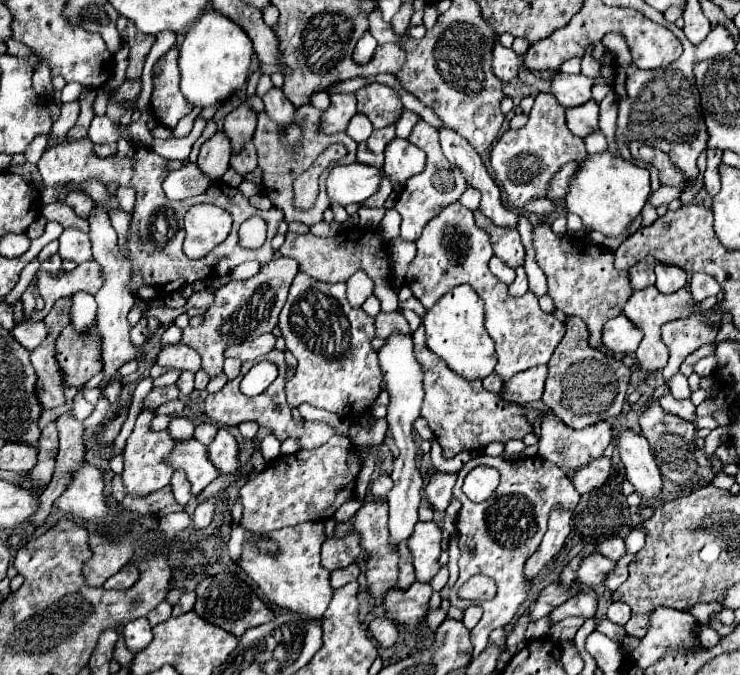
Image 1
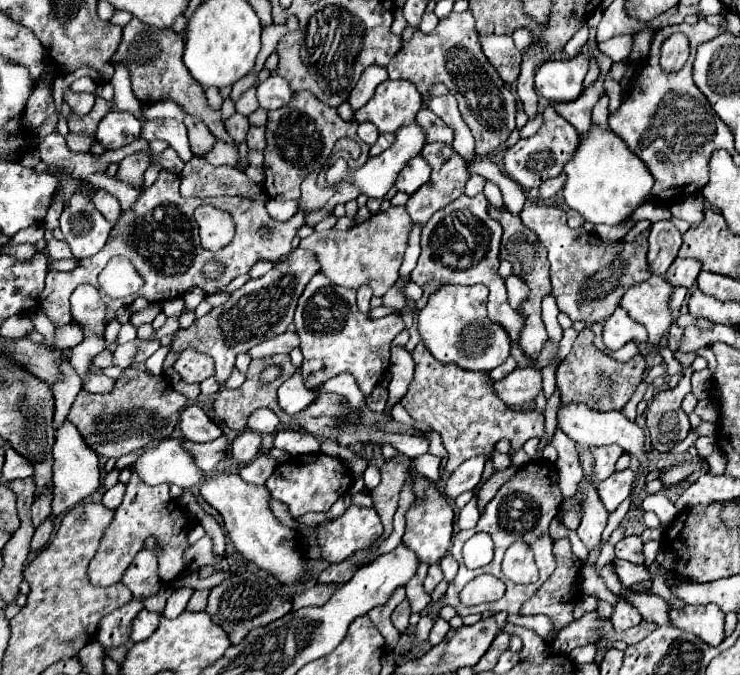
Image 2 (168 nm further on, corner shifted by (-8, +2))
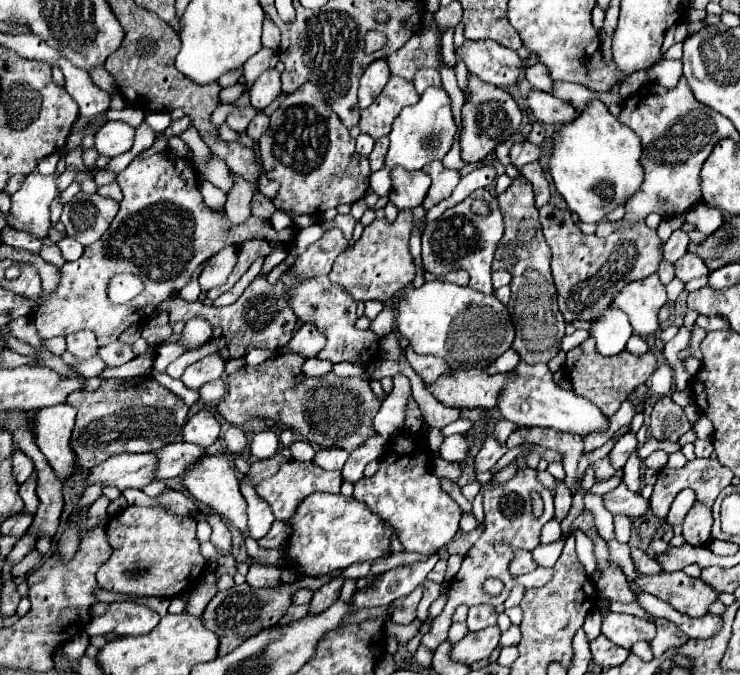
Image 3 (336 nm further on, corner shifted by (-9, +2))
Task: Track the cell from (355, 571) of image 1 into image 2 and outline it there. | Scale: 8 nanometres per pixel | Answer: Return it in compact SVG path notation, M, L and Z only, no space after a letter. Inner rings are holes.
M318 583L310 589L306 589L304 593L300 595L294 595L292 599L292 605L294 609L300 609L300 607L308 607L308 605L324 605L342 585L340 583L330 583L330 585L324 585L324 583Z

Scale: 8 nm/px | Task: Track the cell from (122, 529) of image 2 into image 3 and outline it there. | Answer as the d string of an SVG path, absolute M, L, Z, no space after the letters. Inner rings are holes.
M127 507L111 517L107 525L107 541L113 549L109 557L111 567L97 571L97 583L111 593L123 593L131 597L177 597L191 591L203 577L205 559L199 551L199 539L195 535L195 518L169 515L159 507ZM141 567L143 577L135 577L133 569Z

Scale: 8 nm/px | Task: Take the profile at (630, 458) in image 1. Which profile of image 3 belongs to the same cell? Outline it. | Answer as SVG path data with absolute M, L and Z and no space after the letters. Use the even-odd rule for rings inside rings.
M523 361L509 373L501 397L497 403L497 409L501 415L509 421L513 421L519 427L553 427L559 431L569 431L569 433L579 433L579 435L589 435L593 431L605 431L607 429L607 417L591 401L585 397L563 389L561 385L555 383L553 373L545 363L539 365L525 365Z

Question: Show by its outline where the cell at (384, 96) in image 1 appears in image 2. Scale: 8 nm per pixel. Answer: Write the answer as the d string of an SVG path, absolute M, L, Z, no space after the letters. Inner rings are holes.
M386 79L380 83L372 99L356 111L358 123L370 121L380 133L396 133L402 125L414 123L418 109L422 107L420 93L410 81Z

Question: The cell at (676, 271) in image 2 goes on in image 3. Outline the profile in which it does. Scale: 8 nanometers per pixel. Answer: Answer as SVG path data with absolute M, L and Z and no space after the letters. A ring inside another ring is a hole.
M687 253L683 259L679 259L675 263L675 275L683 281L683 283L689 283L691 279L695 277L703 277L707 275L709 269L705 265L705 261L701 257L697 257L695 253Z

